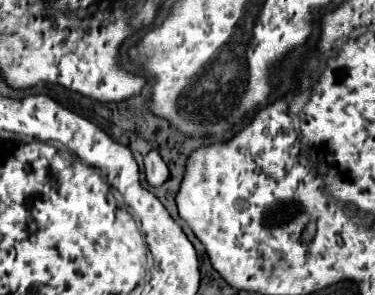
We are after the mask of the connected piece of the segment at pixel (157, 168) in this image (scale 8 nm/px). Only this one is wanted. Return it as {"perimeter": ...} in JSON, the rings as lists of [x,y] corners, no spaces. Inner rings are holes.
{"perimeter":[[[150,151],[144,159],[144,167],[146,167],[146,181],[152,187],[160,187],[166,183],[168,179],[168,167],[162,161],[162,157],[158,155],[158,151]]]}

